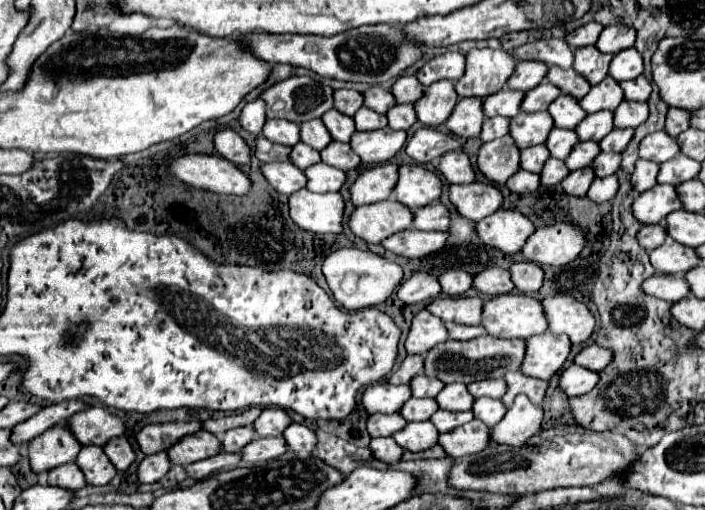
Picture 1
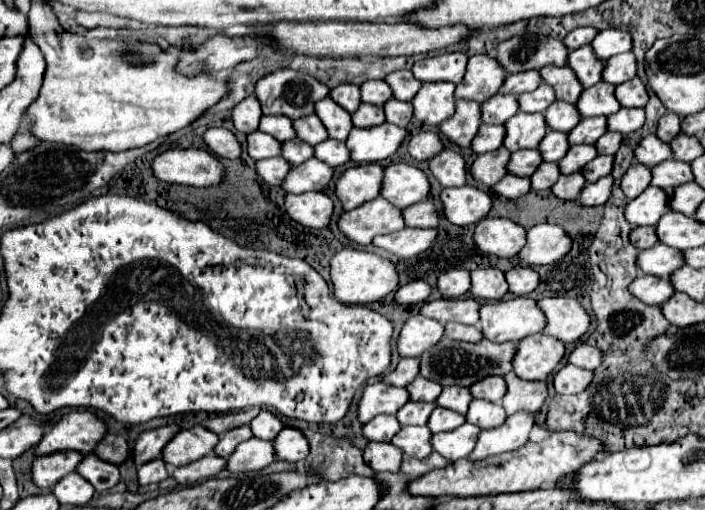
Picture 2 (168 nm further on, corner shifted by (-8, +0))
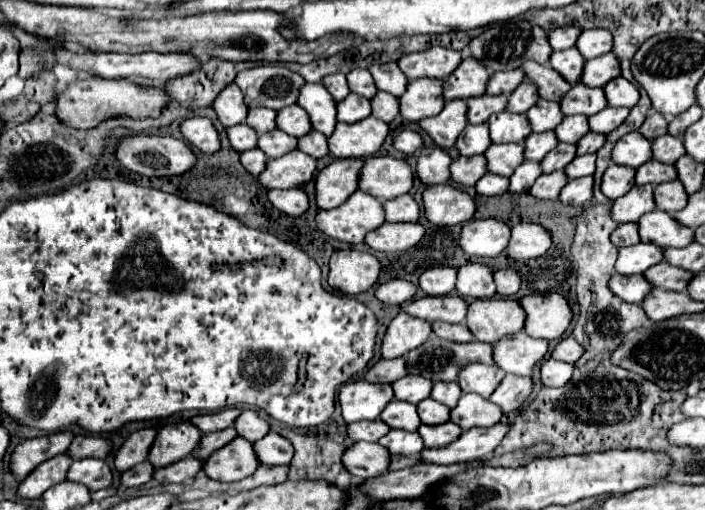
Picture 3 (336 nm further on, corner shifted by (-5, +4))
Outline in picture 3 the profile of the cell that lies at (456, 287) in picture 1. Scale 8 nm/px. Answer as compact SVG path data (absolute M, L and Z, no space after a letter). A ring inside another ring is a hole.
M433 267L419 277L419 287L427 295L449 295L455 291L455 283L457 269L453 267Z

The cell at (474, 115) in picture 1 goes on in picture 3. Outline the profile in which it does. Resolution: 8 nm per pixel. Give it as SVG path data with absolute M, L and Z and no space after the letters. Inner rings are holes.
M453 99L445 103L445 109L429 119L419 121L421 129L429 133L429 137L443 149L451 149L463 129L469 125L467 121L467 103L463 99Z

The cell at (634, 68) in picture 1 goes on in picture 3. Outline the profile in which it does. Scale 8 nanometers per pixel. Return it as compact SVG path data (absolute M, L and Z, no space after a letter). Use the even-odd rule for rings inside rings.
M605 53L601 57L589 59L585 63L585 71L581 83L587 87L605 87L611 79L621 75L621 63L615 53Z

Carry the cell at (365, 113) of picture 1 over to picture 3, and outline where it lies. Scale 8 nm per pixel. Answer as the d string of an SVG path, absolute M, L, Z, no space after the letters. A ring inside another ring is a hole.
M351 93L347 99L343 99L341 103L337 103L337 119L343 123L357 123L365 117L371 115L371 103L369 99Z

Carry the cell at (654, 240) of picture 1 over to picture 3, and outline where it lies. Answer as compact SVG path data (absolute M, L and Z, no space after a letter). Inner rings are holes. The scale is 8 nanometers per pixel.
M625 223L625 225L619 225L613 235L611 235L613 243L617 247L627 247L627 245L637 245L641 241L639 237L639 231L637 231L637 223Z

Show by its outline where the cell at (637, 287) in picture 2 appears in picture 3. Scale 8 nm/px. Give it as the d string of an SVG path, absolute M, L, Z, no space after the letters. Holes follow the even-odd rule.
M613 275L613 279L609 281L609 289L625 299L627 303L643 303L645 295L649 295L649 291L653 289L653 285L645 279L645 275Z

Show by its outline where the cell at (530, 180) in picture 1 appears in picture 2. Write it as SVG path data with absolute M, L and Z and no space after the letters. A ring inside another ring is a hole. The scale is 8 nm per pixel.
M504 175L504 179L500 183L496 183L494 193L498 193L500 197L506 199L520 199L522 195L526 195L530 191L530 179L528 177L516 177L516 175Z

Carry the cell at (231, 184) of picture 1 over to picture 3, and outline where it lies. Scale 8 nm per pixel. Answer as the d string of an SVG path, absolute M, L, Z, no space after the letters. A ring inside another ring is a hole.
M133 137L117 147L117 159L123 167L147 177L171 177L189 171L197 157L175 137Z

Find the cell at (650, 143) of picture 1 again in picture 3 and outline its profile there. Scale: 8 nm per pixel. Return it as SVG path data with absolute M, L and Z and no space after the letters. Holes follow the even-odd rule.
M637 133L623 135L617 145L613 147L613 161L617 165L629 165L629 167L641 167L653 157L651 153L651 141Z

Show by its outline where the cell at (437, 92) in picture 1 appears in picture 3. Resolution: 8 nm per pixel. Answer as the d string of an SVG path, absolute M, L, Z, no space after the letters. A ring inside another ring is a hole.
M413 79L407 85L405 95L399 99L401 117L419 123L421 119L441 113L445 107L443 81L441 79Z

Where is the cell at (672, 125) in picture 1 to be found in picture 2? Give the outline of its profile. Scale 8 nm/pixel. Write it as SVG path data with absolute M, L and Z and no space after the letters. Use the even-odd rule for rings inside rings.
M664 113L660 117L658 129L656 129L656 137L662 139L664 143L672 141L676 135L680 133L680 117L676 113Z

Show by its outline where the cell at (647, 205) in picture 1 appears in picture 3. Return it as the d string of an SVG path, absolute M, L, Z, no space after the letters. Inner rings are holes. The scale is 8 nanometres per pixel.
M643 185L643 187L633 187L627 195L615 199L613 203L613 219L617 223L637 223L641 215L655 211L655 195L653 195L653 185Z

